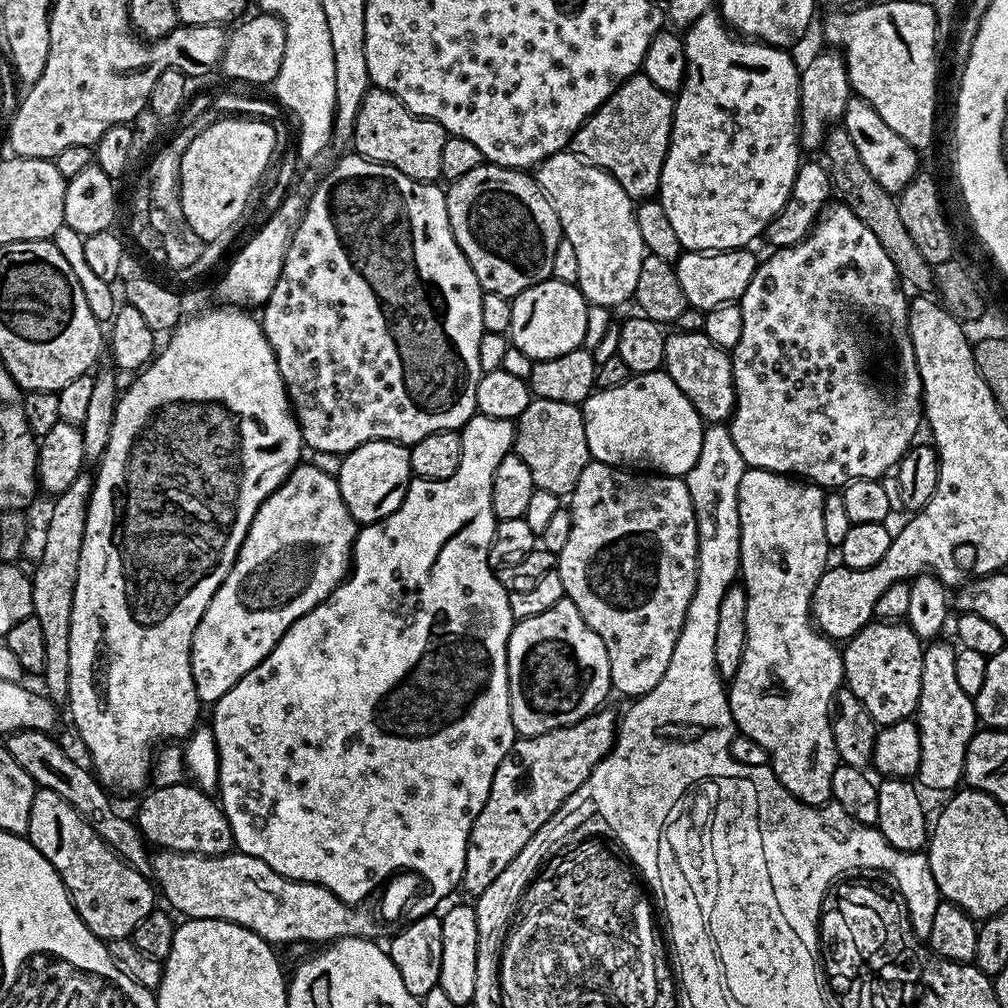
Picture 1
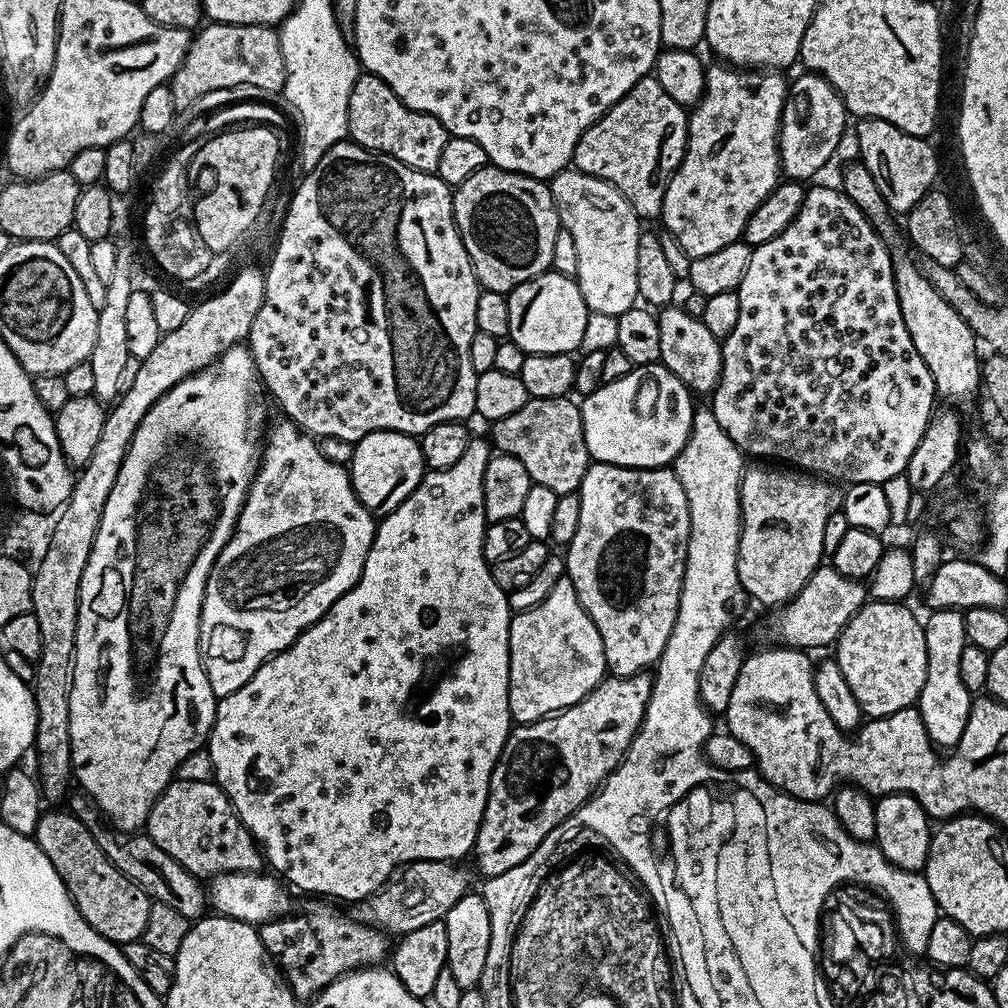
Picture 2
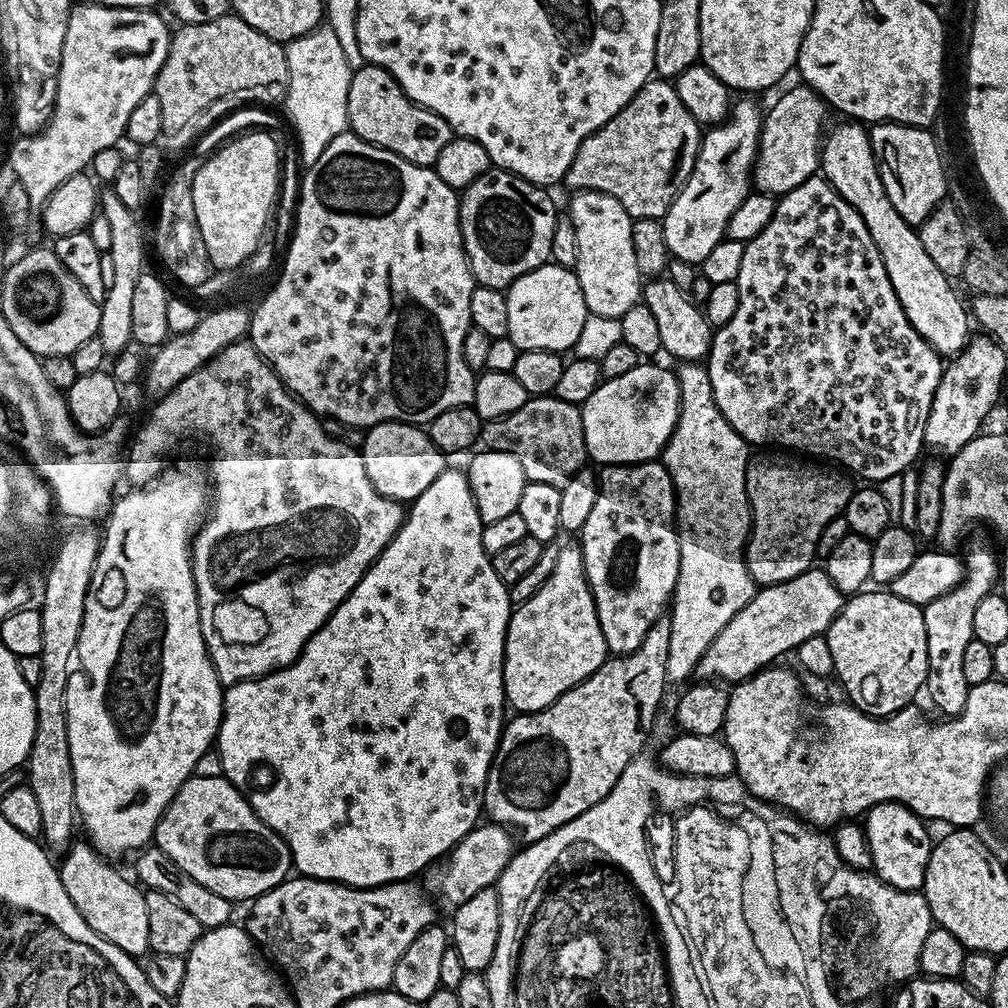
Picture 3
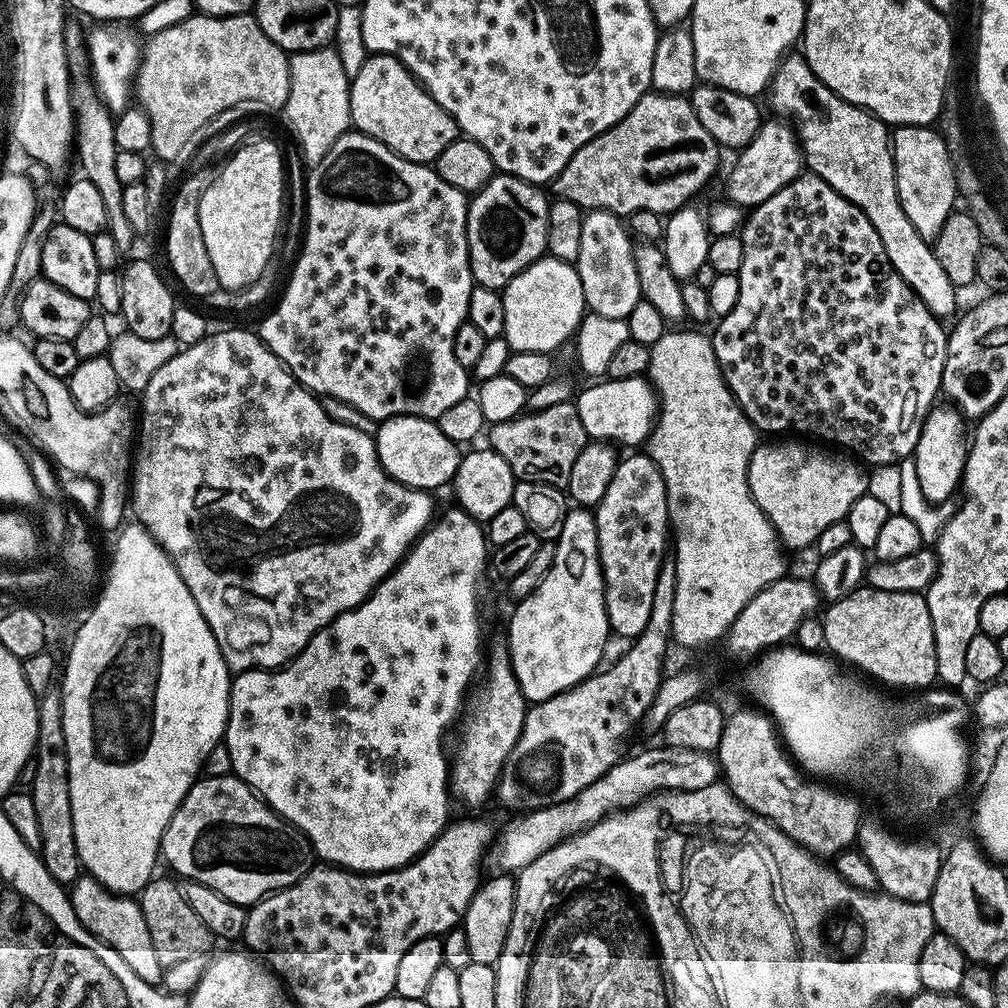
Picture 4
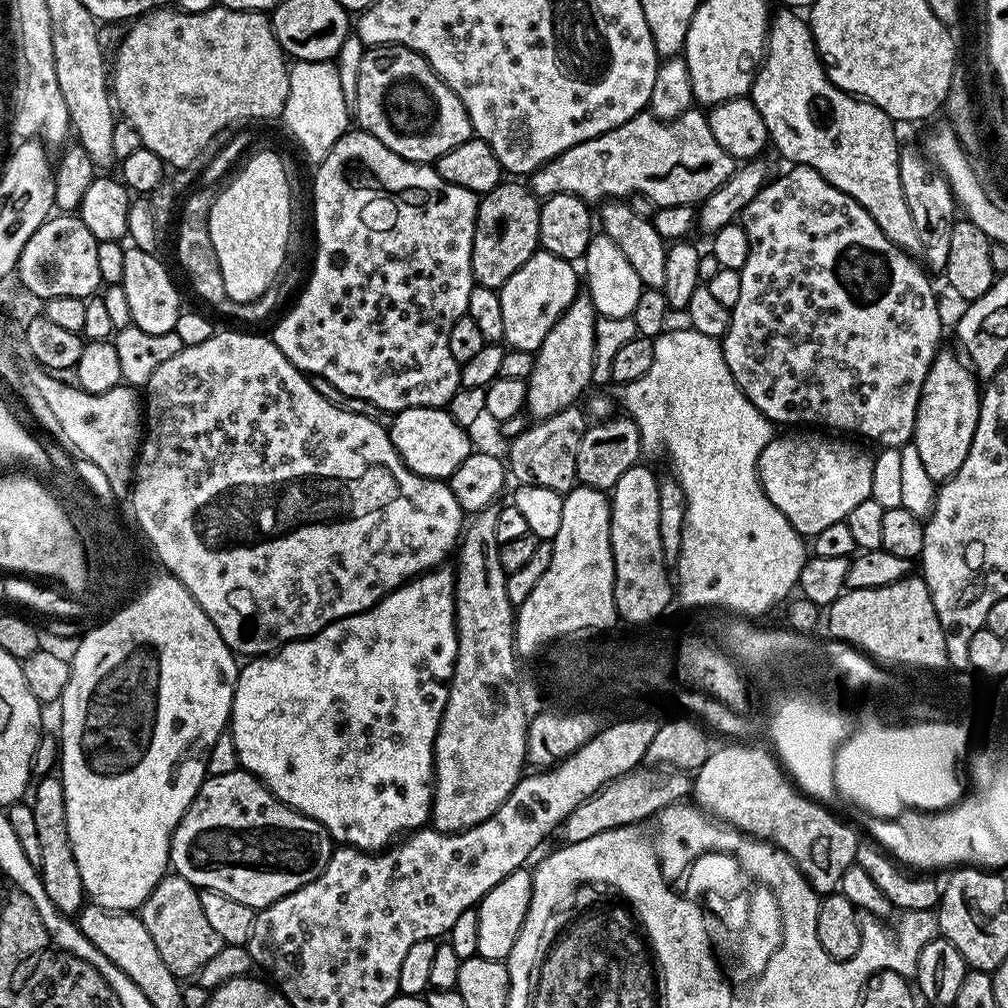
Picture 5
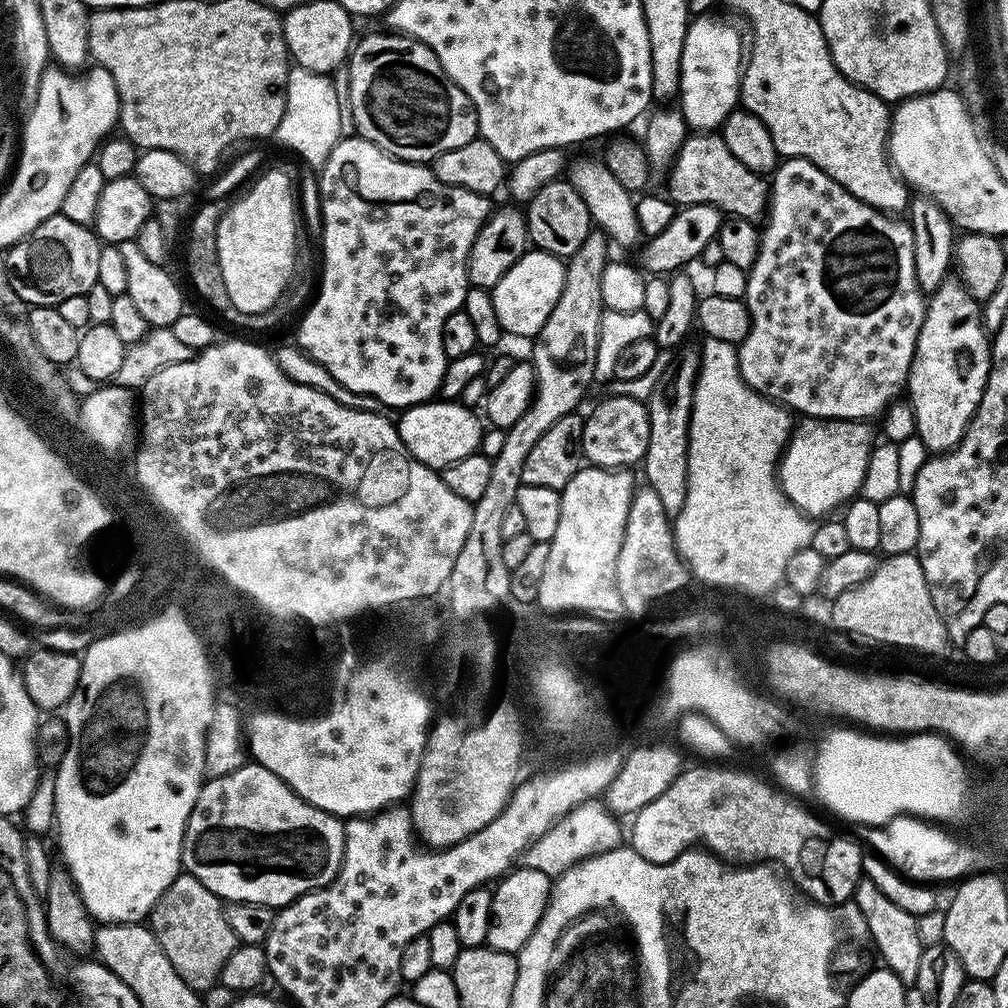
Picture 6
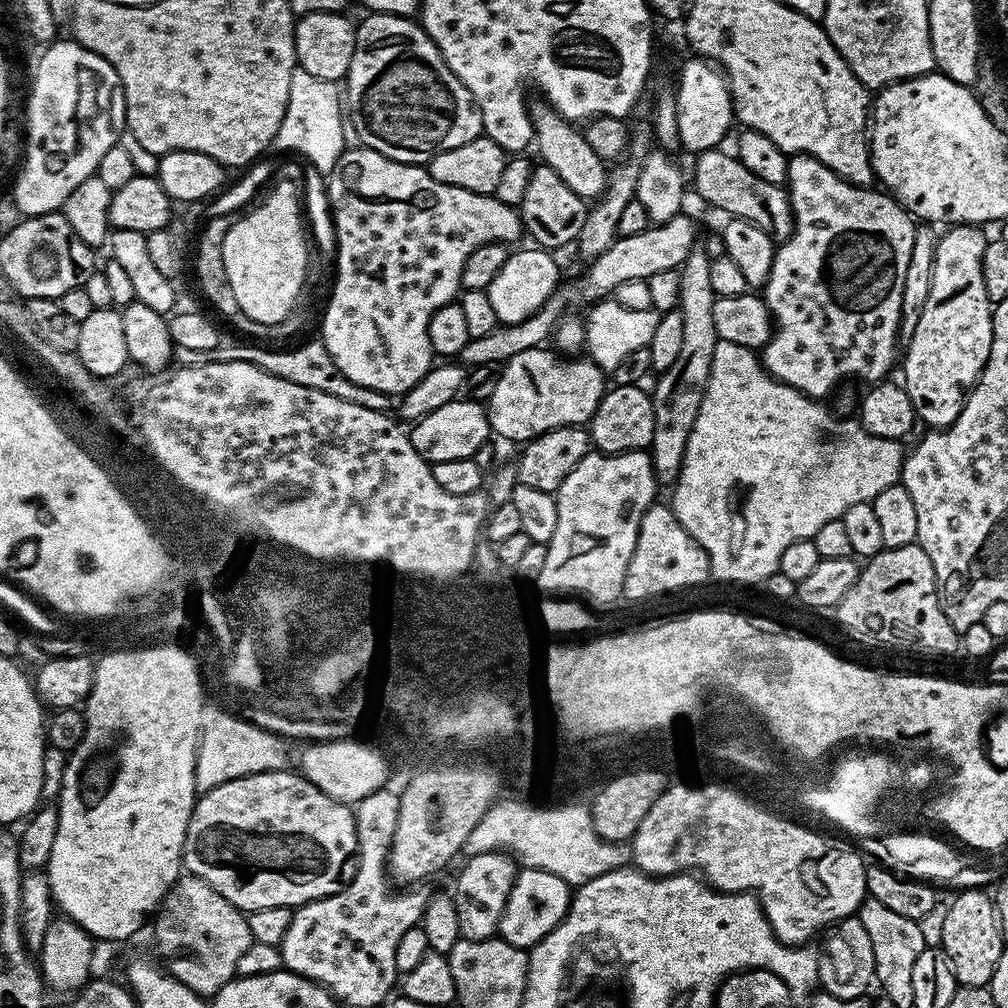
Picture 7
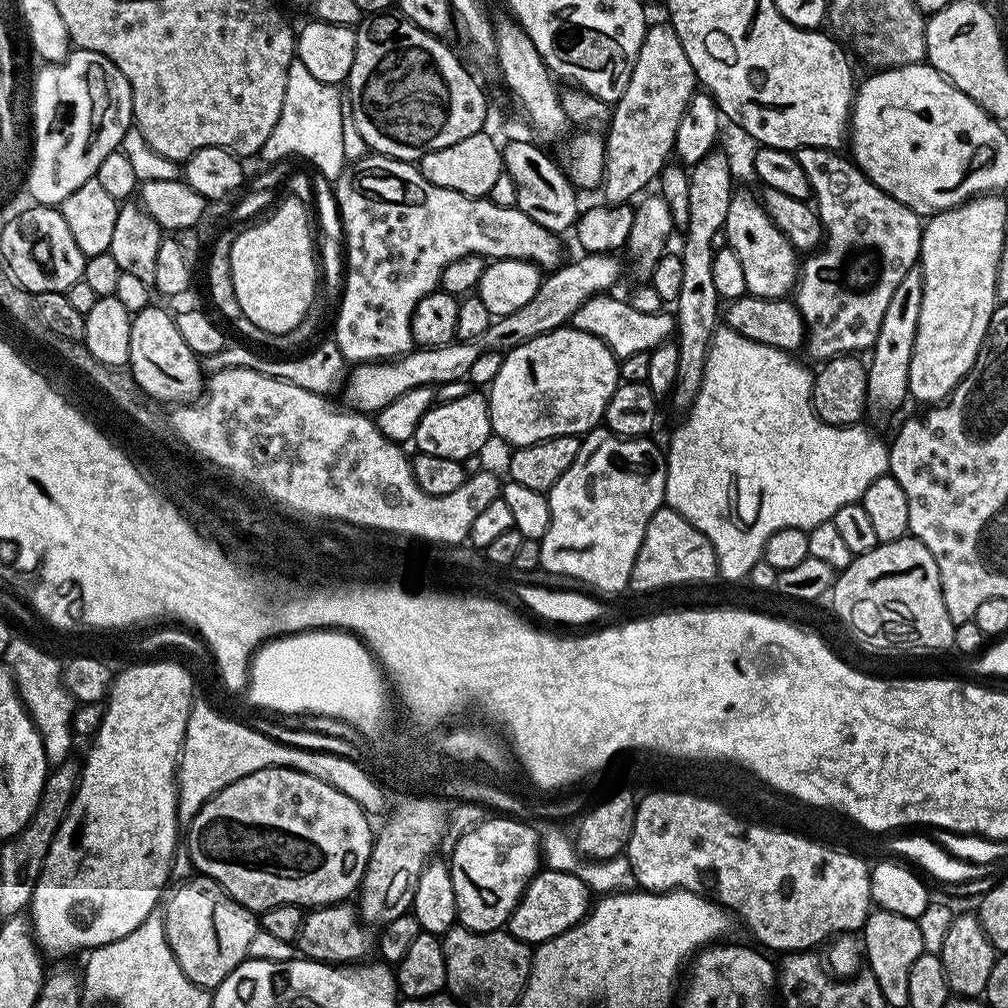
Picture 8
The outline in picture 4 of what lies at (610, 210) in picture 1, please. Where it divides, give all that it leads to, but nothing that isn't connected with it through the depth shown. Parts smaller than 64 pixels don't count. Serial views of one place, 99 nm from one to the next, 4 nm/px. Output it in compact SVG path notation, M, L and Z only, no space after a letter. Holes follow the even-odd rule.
M592 210L582 222L582 246L578 246L578 258L575 260L576 273L582 282L582 294L588 312L597 312L602 318L628 319L630 310L642 299L638 286L638 270L634 266L633 237L625 221L612 212Z

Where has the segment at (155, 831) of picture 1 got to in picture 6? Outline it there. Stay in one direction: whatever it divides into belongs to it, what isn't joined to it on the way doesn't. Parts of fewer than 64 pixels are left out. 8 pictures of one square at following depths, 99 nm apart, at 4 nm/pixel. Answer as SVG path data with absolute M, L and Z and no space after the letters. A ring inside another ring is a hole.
M245 762L230 774L205 779L186 822L180 862L187 875L198 878L198 882L221 901L264 904L279 910L307 892L327 886L340 873L343 853L344 820L341 817L318 810L318 806L294 794L294 790L290 790L278 774L266 770L266 766Z

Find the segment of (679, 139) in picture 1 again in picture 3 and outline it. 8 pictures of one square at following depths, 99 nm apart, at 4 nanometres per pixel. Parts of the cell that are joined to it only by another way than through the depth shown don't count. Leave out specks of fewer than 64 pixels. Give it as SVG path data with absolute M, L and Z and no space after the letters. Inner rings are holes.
M740 98L732 105L730 118L709 127L703 133L700 142L700 153L696 155L694 170L688 181L680 187L680 192L674 202L668 207L668 212L662 217L665 232L665 245L675 259L684 260L688 264L699 266L718 246L718 242L725 239L730 222L730 214L738 210L738 206L747 198L750 191L750 173L752 165L756 163L756 147L760 144L760 127L762 121L762 108L755 104L755 99Z

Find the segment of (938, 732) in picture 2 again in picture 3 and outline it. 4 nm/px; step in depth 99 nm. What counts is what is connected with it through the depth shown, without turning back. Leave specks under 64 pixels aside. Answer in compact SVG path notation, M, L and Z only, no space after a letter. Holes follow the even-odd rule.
M976 544L968 553L963 553L964 577L954 590L942 594L942 598L934 598L934 602L923 605L926 622L926 650L928 651L928 679L926 693L932 704L943 715L955 718L966 706L969 685L966 674L962 670L962 661L966 658L966 646L972 641L974 630L974 609L978 602L986 598L997 587L996 579L1000 576L1000 568L996 565L996 556L984 544Z

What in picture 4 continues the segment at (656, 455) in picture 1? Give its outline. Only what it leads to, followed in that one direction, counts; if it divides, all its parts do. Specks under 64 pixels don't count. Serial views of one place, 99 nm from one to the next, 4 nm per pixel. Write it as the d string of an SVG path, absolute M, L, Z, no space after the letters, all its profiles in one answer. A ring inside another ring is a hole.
M635 376L621 380L604 378L589 384L592 385L574 400L578 418L582 418L582 426L588 437L592 440L607 440L617 446L643 445L651 436L658 415L658 397L651 383L644 376Z

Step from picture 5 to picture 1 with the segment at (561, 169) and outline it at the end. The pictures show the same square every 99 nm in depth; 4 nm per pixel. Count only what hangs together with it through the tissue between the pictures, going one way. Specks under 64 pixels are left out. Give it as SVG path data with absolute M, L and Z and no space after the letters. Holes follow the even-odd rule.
M643 74L631 76L572 135L571 151L587 164L609 172L633 201L655 197L660 190L662 166L672 137L673 103L673 97L658 90L650 78Z

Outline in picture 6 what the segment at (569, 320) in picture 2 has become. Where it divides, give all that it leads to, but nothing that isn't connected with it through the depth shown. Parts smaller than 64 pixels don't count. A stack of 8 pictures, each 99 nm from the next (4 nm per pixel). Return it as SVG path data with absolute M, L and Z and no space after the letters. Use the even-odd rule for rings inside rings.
M539 250L524 253L506 274L490 289L494 302L494 314L498 314L498 322L505 333L512 336L528 336L534 338L546 326L546 318L550 318L550 310L554 310L554 302L558 302L558 294L562 294L564 285L565 261L559 256Z

